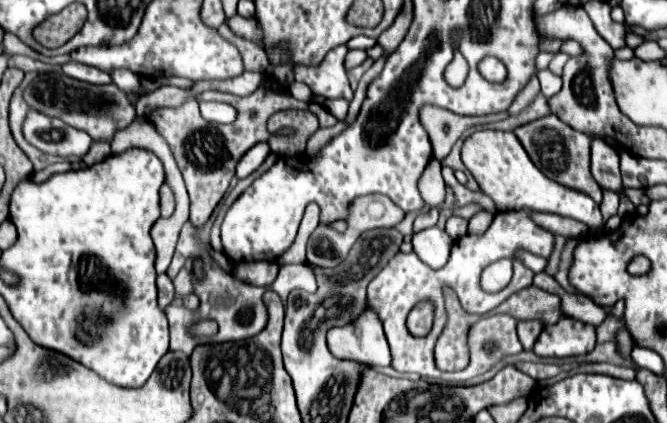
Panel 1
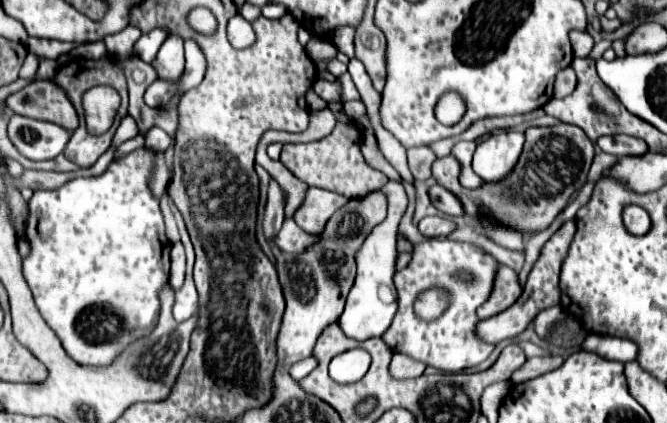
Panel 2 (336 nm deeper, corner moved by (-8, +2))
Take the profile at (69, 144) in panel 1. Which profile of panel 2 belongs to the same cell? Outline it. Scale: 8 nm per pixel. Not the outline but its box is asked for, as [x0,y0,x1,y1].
[8,115,70,161]

